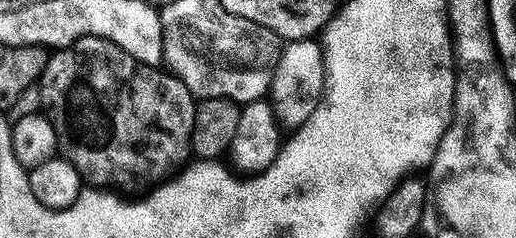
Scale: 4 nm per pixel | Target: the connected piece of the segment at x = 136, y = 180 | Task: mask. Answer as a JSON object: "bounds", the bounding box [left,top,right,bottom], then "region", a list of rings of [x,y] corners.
{"bounds":[40,36,196,194],"region":[[[85,36],[72,42],[66,48],[51,51],[46,62],[46,69],[42,71],[40,91],[41,107],[44,109],[45,115],[49,116],[52,126],[56,130],[58,152],[65,160],[72,162],[72,166],[76,166],[76,170],[82,175],[82,179],[87,185],[99,190],[121,190],[123,193],[134,191],[138,192],[134,194],[142,194],[169,180],[191,159],[190,135],[194,132],[196,97],[190,93],[188,86],[184,86],[184,82],[180,82],[180,78],[173,72],[152,64],[141,64],[139,60],[132,58],[132,54],[128,54],[120,46],[116,46],[104,38]]]}

